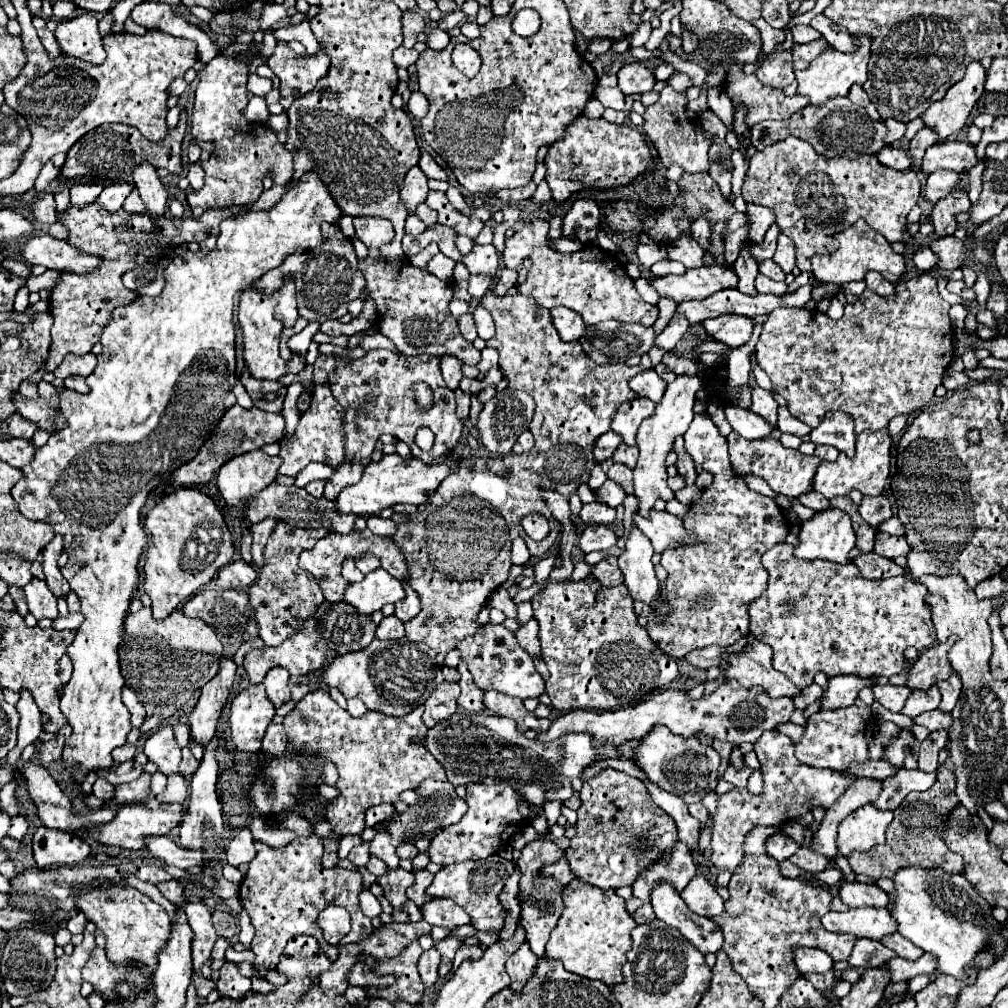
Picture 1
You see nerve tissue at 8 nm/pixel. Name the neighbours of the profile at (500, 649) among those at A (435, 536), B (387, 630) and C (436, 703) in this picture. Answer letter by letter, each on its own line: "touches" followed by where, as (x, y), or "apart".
A: touches (469, 635)
B: apart
C: apart

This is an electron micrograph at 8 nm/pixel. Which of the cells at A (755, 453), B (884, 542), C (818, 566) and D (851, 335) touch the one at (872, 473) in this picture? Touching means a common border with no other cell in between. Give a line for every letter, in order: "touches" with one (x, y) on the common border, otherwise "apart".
A: touches (814, 474)
B: apart
C: apart
D: touches (870, 430)

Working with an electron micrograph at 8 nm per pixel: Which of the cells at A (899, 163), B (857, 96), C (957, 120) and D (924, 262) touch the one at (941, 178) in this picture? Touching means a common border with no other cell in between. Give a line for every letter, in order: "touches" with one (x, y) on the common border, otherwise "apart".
A: apart
B: apart
C: apart
D: apart

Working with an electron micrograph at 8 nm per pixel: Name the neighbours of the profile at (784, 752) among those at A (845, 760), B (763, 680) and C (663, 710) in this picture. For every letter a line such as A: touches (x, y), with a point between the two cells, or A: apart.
A: touches (813, 765)
B: apart
C: touches (763, 733)

